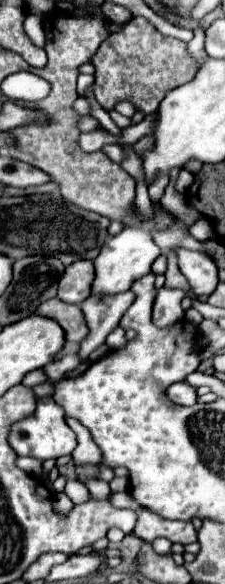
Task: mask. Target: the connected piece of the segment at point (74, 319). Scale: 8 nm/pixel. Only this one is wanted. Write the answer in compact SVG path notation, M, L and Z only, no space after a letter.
M52 298L52 300L46 300L36 310L36 314L54 318L64 328L66 340L70 340L70 342L80 344L86 338L88 326L86 326L86 320L84 320L82 310L76 304L66 304L60 298Z

